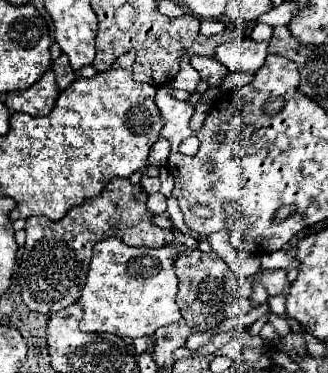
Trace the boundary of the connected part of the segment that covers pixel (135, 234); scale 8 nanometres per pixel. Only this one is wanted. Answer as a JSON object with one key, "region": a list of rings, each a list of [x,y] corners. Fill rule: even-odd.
{"region":[[[113,178],[101,194],[87,198],[81,206],[73,206],[57,222],[51,222],[45,216],[29,216],[25,220],[25,252],[17,260],[17,280],[23,302],[29,306],[29,310],[49,316],[69,304],[75,304],[87,280],[93,244],[101,242],[103,238],[117,236],[129,246],[147,248],[163,248],[173,244],[173,232],[153,224],[155,214],[147,210],[145,200],[147,192],[141,188],[141,184],[131,184],[129,178]]]}

